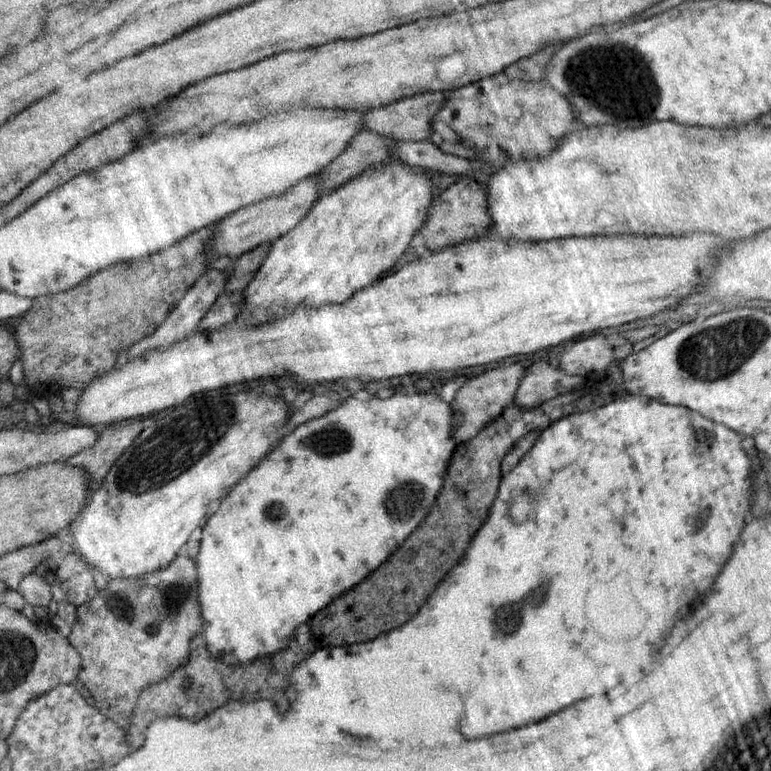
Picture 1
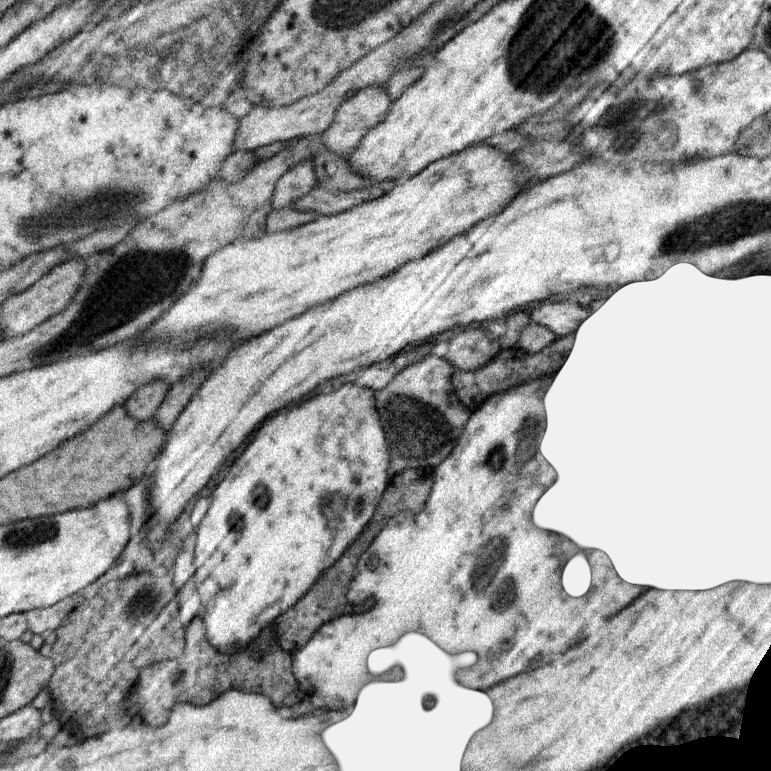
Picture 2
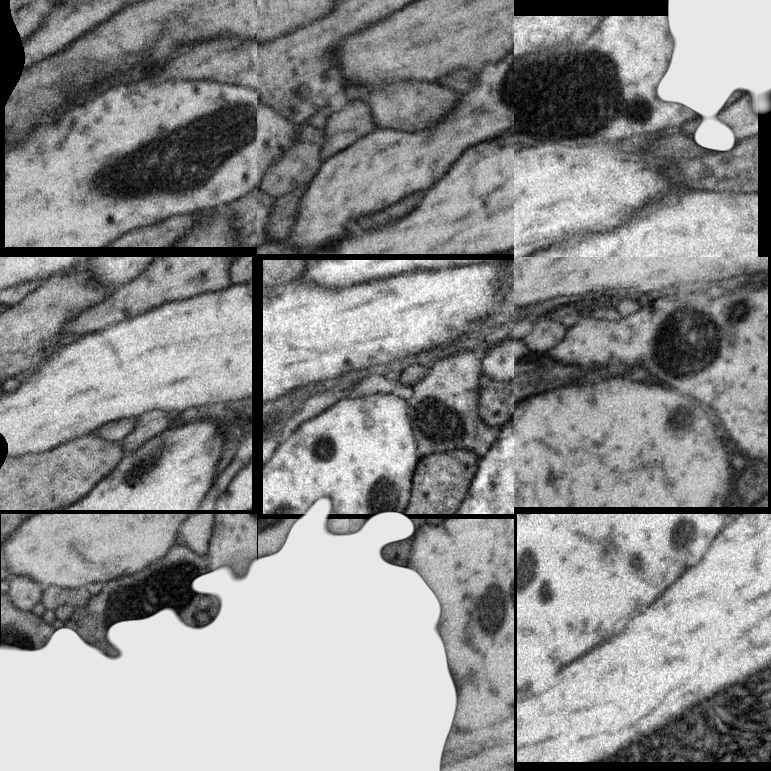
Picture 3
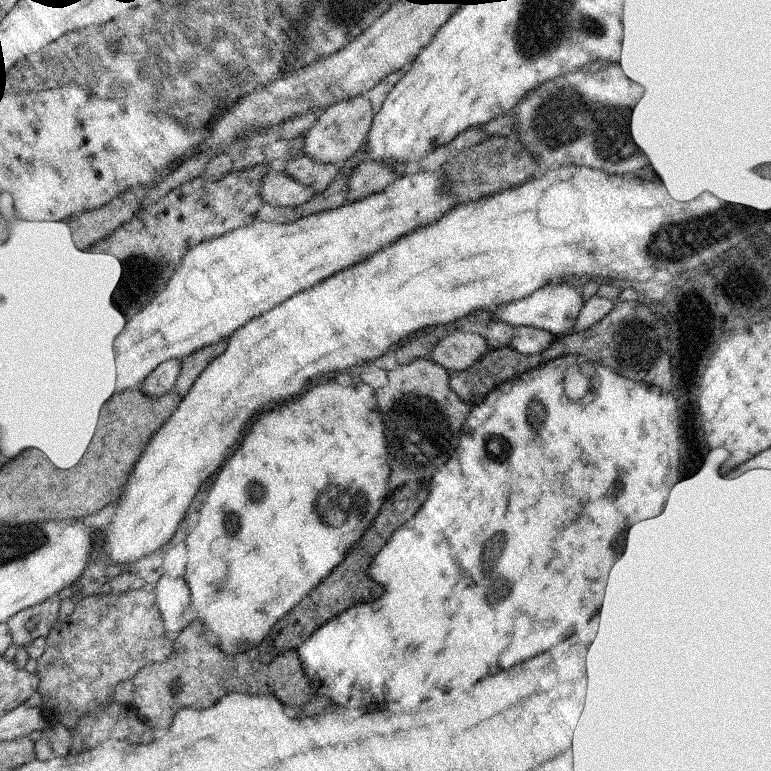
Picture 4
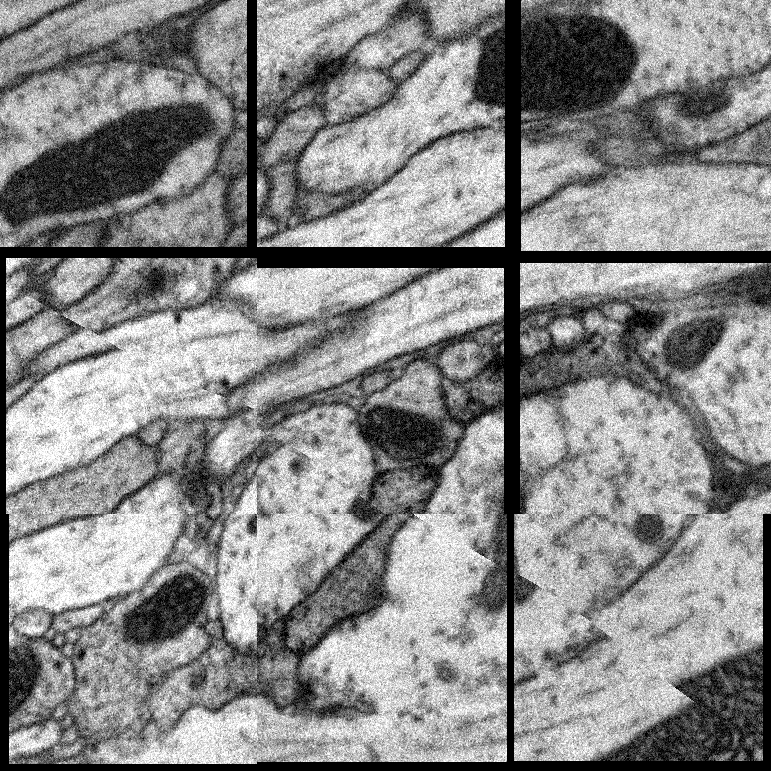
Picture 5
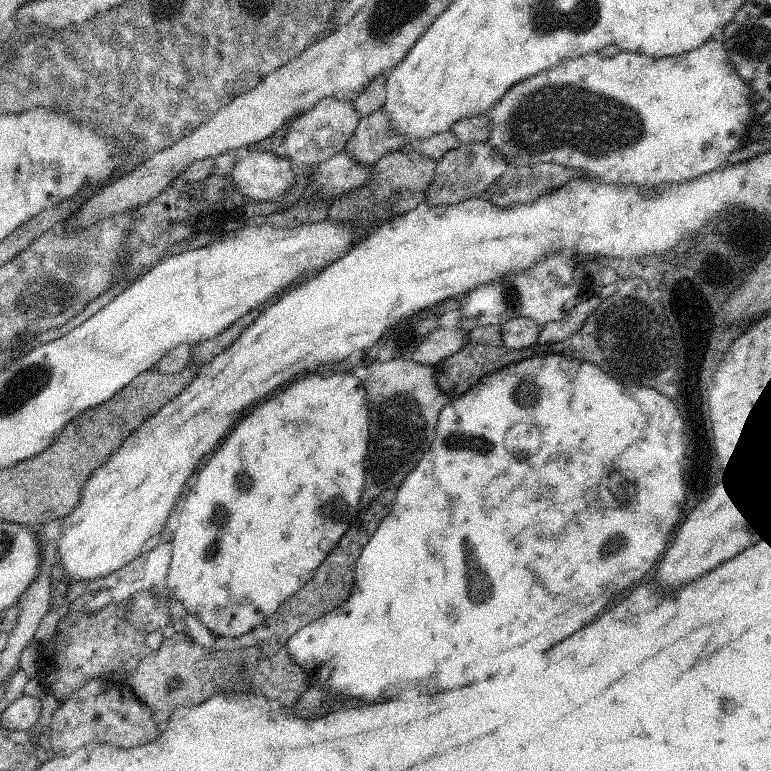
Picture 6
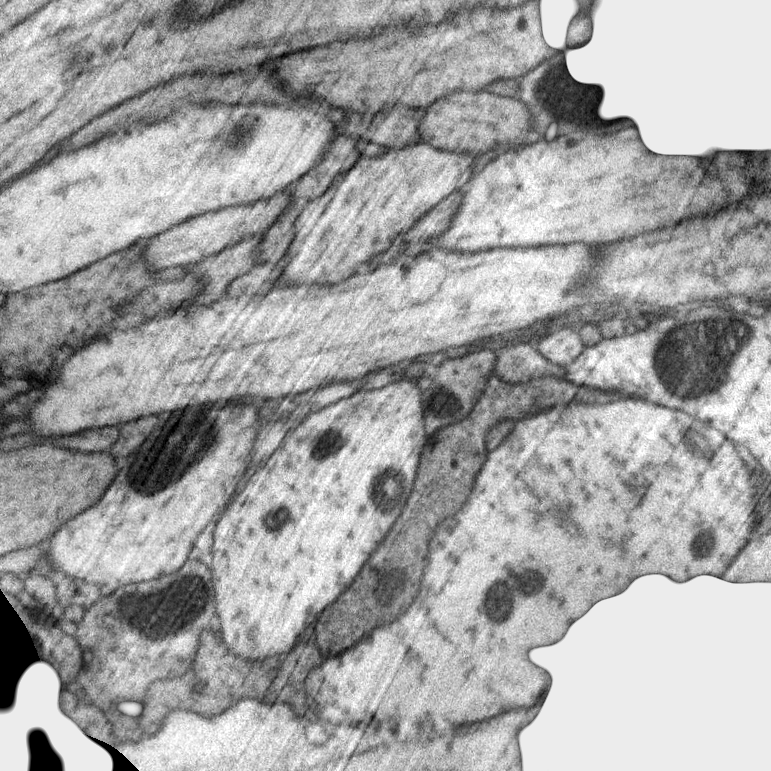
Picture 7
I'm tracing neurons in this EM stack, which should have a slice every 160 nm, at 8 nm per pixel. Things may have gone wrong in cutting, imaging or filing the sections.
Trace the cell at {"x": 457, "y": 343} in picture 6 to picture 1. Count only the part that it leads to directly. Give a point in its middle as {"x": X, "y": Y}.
{"x": 543, "y": 382}

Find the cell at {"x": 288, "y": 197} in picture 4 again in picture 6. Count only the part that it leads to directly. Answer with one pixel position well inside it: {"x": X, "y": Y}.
{"x": 260, "y": 176}

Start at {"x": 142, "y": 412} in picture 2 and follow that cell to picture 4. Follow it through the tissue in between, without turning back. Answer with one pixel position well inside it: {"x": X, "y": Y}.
{"x": 165, "y": 378}

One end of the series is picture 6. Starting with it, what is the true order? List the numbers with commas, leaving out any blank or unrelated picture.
6, 4, 2, 5, 3, 7, 1

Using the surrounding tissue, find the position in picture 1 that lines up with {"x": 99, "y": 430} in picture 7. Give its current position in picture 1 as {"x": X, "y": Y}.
{"x": 93, "y": 433}

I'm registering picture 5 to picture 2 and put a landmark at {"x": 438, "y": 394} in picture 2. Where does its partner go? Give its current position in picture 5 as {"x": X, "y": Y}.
{"x": 416, "y": 405}

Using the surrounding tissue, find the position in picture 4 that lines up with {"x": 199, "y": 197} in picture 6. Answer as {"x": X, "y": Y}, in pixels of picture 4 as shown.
{"x": 199, "y": 195}

